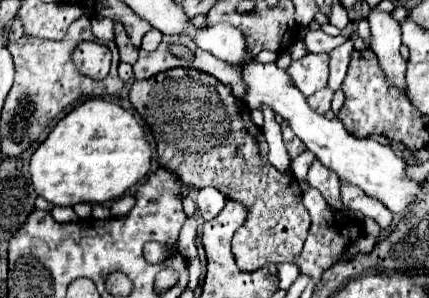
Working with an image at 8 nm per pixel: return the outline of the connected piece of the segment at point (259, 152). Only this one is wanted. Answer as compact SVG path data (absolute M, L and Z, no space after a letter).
M172 68L146 80L134 80L128 96L138 114L144 116L144 120L148 122L156 138L160 166L174 168L180 180L192 188L214 186L228 200L236 200L248 208L248 218L236 230L232 240L232 252L240 268L252 272L268 262L280 264L292 262L296 258L296 252L300 252L300 248L304 246L310 228L310 216L302 204L300 186L292 172L280 174L274 166L268 164L268 144L264 140L264 134L250 120L250 108L232 94L230 86L222 84L202 70Z

